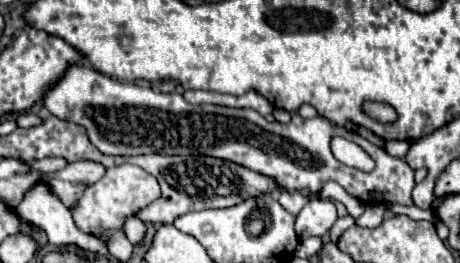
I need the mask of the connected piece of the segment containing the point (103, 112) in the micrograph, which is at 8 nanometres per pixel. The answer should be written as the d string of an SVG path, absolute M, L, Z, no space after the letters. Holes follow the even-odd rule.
M70 66L66 76L44 96L42 104L50 110L50 114L58 116L60 120L68 120L74 124L80 124L86 128L90 142L104 154L112 156L138 156L138 154L192 154L192 156L214 156L222 160L230 160L236 164L242 164L250 170L256 170L264 176L276 178L276 182L282 186L282 190L298 190L308 192L310 196L318 194L322 190L322 184L328 180L338 182L350 196L358 198L364 204L404 204L412 206L412 188L414 182L414 170L406 164L402 158L390 156L386 150L374 146L372 142L364 140L356 132L348 132L342 126L332 124L324 116L314 118L302 118L300 114L294 114L288 124L280 122L268 122L262 114L258 114L252 108L226 108L226 106L214 106L214 104L188 104L180 94L162 94L154 92L152 88L142 88L132 82L120 82L108 76L102 76L100 72L90 70L88 66ZM332 136L342 136L360 148L364 148L372 160L376 162L372 172L362 172L358 168L348 168L346 164L338 162L330 152L330 140Z

